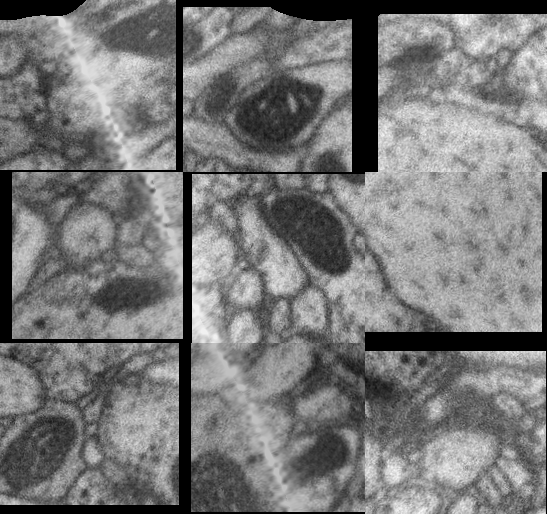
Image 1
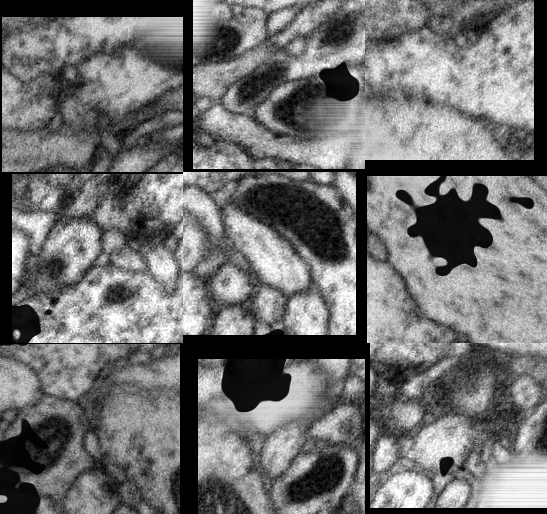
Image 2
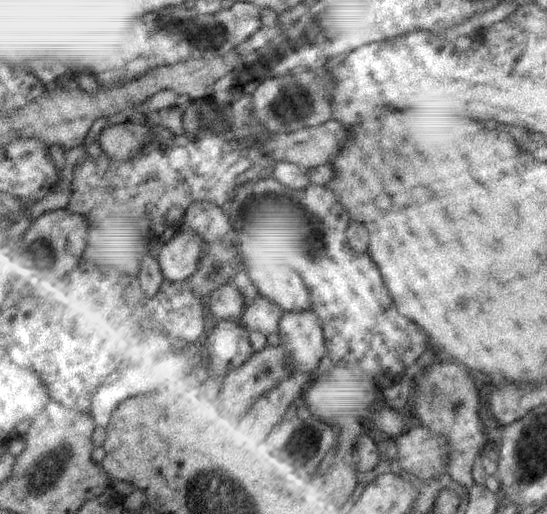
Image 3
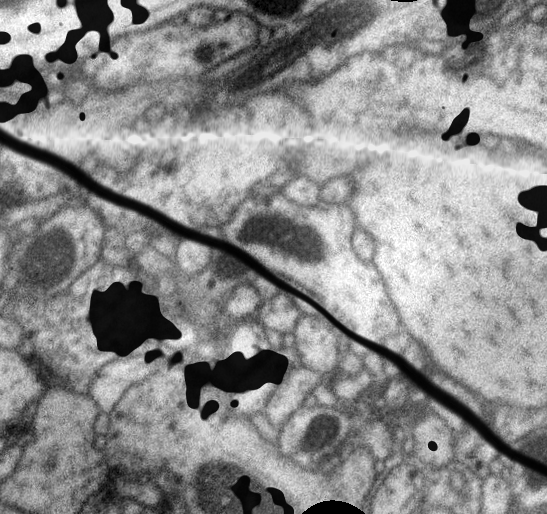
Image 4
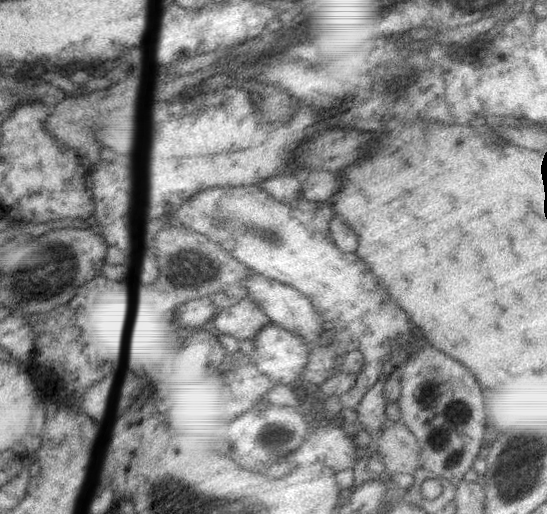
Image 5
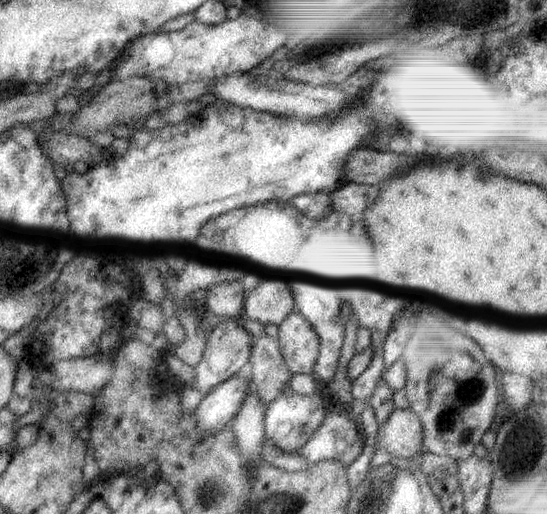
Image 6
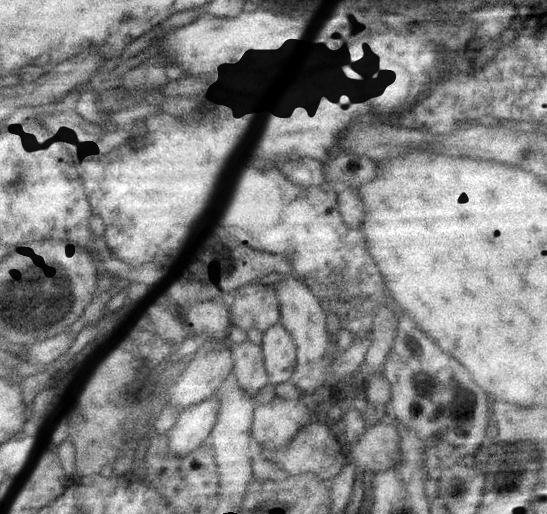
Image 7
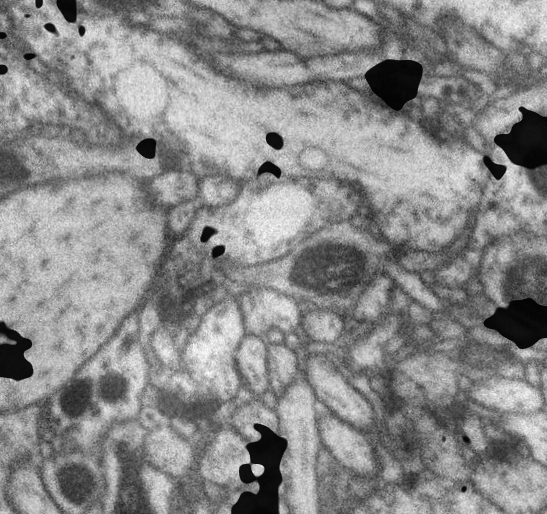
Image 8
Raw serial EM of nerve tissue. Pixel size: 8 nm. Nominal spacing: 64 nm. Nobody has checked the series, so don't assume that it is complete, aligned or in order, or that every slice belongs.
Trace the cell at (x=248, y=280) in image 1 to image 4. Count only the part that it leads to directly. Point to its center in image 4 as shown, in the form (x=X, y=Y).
(x=243, y=303)

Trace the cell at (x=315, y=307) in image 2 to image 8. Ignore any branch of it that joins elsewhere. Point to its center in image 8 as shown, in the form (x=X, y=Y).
(x=250, y=358)

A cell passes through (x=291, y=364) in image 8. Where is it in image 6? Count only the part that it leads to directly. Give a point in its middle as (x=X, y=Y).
(x=269, y=374)

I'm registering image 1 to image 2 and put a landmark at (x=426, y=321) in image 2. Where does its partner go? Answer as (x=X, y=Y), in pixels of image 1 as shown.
(x=391, y=304)

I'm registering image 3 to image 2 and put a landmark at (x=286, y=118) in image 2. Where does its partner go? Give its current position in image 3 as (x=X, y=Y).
(x=268, y=115)

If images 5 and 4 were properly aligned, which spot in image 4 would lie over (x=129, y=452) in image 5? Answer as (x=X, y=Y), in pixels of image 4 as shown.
(x=179, y=440)

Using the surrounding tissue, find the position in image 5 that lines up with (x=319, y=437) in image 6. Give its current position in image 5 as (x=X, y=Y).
(x=295, y=445)

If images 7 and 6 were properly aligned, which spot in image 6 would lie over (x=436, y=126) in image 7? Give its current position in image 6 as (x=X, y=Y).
(x=445, y=148)

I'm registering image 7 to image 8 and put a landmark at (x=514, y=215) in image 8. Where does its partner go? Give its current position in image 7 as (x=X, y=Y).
(x=52, y=222)

